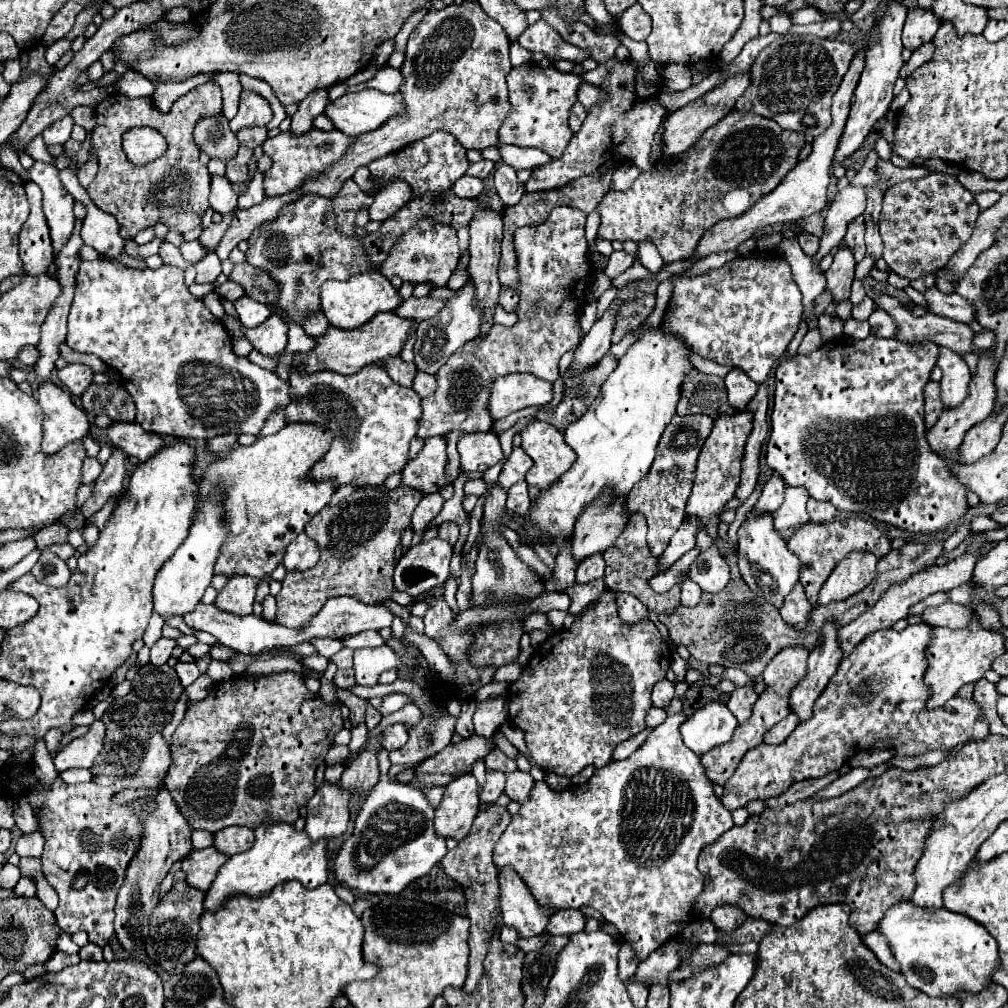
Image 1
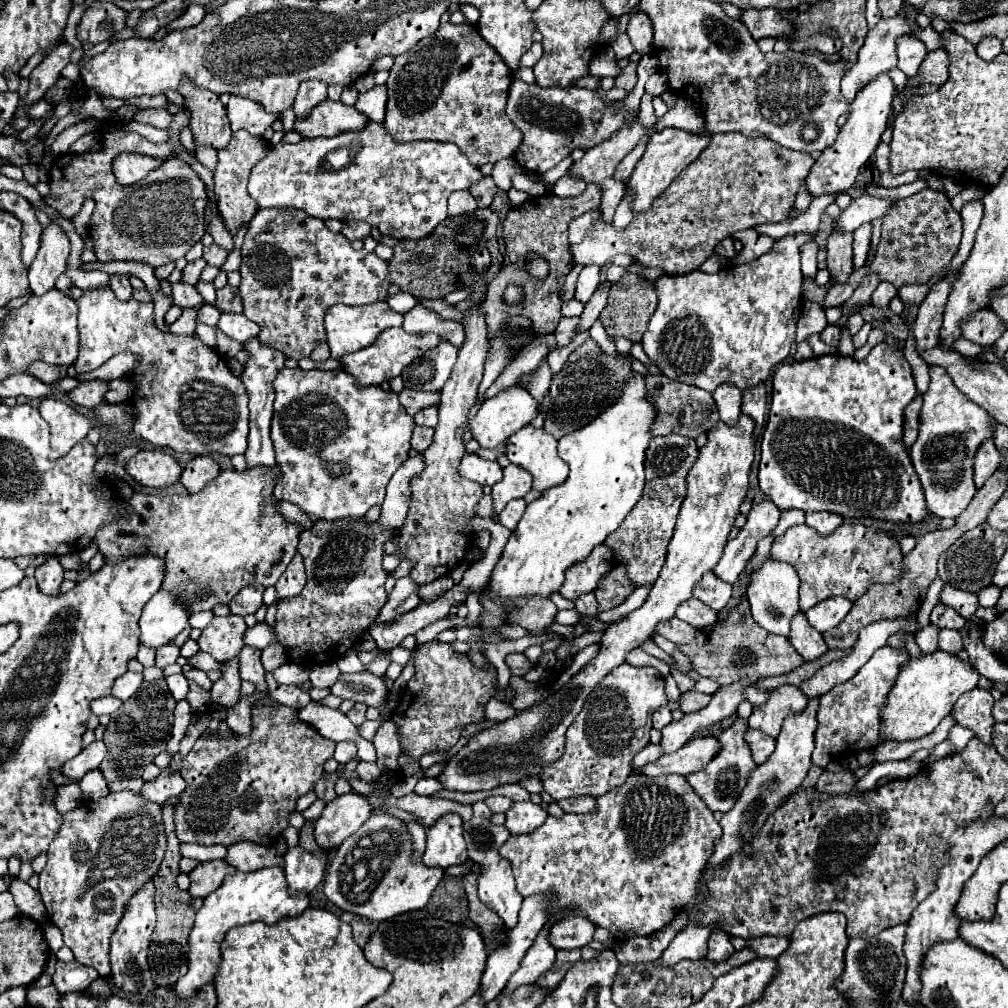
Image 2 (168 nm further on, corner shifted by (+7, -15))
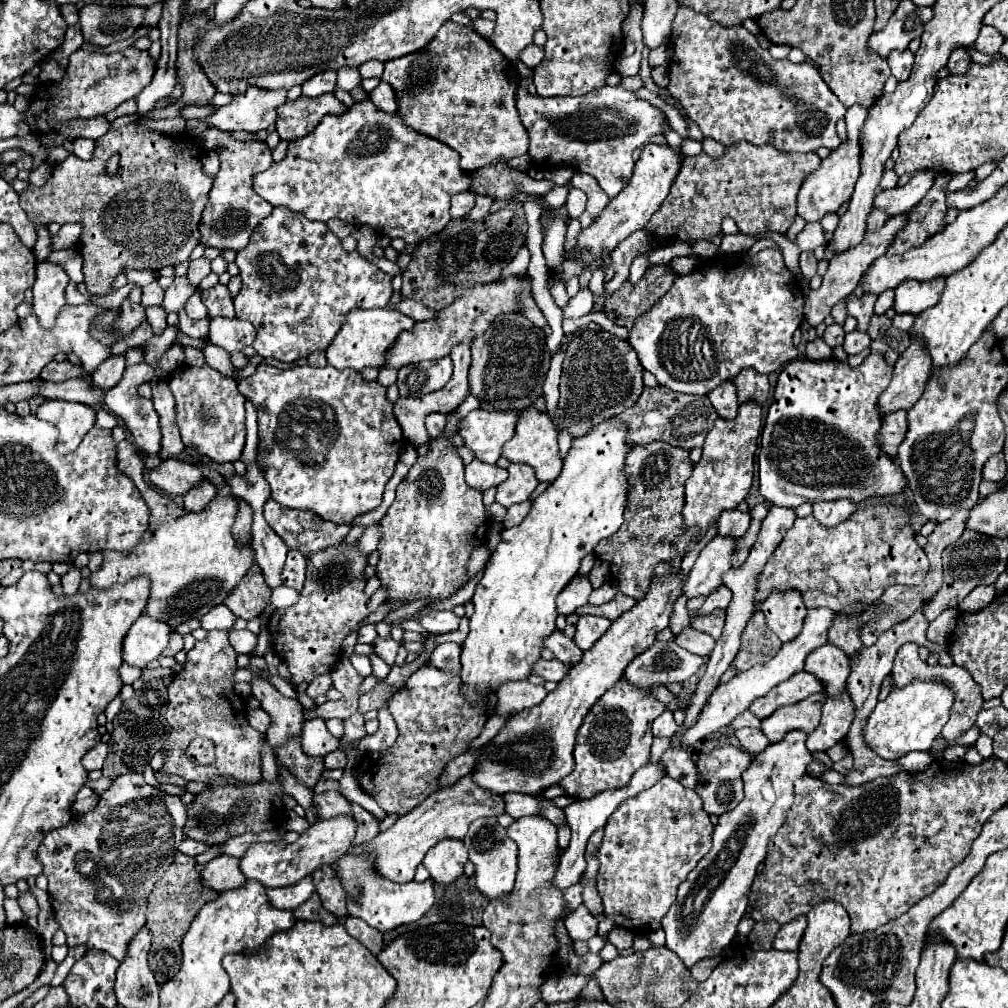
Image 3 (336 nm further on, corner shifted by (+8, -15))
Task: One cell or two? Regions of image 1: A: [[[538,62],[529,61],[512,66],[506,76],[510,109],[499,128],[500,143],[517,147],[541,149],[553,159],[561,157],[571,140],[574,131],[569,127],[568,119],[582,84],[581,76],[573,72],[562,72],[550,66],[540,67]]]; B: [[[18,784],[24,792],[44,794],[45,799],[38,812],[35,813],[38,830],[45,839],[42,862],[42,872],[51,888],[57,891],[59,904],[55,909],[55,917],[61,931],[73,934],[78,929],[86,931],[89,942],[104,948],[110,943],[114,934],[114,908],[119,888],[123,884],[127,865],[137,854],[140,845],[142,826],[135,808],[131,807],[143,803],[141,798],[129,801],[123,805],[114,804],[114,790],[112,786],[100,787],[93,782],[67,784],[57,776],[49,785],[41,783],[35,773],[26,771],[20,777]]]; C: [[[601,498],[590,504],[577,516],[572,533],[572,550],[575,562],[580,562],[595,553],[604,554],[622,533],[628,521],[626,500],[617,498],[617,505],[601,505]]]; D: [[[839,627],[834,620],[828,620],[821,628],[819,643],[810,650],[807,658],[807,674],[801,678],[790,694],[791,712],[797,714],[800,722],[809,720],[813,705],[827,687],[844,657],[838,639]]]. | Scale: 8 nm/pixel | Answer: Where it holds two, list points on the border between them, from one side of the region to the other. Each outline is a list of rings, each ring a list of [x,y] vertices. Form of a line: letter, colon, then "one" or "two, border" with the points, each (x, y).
A: one
B: one
C: one
D: one

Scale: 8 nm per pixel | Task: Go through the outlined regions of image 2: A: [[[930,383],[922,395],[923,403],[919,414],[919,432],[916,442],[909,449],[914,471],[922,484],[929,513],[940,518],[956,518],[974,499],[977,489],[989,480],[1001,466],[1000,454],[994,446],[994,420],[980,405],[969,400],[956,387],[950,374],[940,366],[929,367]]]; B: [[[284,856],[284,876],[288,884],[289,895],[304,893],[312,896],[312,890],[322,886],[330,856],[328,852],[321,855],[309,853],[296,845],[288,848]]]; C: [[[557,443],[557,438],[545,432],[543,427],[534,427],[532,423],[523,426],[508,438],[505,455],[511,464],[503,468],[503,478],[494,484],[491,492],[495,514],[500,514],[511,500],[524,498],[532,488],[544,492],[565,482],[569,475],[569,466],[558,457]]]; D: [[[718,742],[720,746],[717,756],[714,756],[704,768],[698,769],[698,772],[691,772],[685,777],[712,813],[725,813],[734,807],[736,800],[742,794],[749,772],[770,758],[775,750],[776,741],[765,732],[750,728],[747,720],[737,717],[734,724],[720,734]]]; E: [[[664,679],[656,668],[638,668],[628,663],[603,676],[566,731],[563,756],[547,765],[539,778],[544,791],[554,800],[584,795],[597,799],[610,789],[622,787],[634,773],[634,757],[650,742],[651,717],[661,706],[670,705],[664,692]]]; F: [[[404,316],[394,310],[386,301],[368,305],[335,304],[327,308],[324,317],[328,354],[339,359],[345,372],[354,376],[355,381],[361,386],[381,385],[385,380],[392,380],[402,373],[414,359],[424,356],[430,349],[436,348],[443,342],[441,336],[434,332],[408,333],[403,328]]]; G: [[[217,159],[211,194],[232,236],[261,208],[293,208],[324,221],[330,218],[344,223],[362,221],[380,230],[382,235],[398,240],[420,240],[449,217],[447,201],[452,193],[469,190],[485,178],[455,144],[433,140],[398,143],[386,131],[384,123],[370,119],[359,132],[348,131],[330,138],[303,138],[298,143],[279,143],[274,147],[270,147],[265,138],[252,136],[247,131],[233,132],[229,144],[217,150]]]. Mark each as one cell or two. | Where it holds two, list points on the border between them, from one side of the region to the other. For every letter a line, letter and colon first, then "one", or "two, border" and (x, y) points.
A: two, border (992, 439), (988, 439), (974, 453), (973, 482), (976, 489)
B: one
C: two, border (511, 464), (522, 467), (530, 474), (532, 477), (532, 487)
D: two, border (749, 727), (745, 731), (744, 738), (749, 747), (751, 758), (756, 764)
E: one
F: two, border (402, 327), (387, 327), (368, 346), (338, 358)
G: two, border (271, 147), (251, 168), (246, 186), (247, 192), (259, 208)

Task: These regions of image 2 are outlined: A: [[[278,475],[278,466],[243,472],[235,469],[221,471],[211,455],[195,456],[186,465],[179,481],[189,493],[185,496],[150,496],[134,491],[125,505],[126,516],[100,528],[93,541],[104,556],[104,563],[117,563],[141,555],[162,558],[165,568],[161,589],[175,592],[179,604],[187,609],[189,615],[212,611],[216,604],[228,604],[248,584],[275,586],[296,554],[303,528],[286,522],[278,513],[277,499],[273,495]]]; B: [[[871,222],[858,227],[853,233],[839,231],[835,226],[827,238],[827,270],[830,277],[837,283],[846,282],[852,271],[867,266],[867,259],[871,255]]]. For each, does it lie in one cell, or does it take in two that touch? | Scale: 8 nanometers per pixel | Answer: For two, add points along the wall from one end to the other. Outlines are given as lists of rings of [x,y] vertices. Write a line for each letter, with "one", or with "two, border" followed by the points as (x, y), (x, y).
A: two, border (221, 471), (200, 491), (189, 493)
B: two, border (853, 233), (852, 252), (853, 270)

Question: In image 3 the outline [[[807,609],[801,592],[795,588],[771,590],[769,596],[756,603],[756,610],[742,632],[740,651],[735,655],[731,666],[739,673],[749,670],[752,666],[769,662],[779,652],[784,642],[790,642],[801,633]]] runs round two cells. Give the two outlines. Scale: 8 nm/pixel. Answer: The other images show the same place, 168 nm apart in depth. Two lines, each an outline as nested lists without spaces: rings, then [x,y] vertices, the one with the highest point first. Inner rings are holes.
[[[795,588],[788,590],[771,590],[769,596],[756,603],[756,609],[761,610],[768,628],[781,642],[790,642],[801,633],[807,613],[801,592]]]
[[[761,610],[753,612],[742,632],[740,651],[735,655],[731,666],[736,672],[744,672],[752,666],[766,664],[781,649],[780,638],[768,628]]]

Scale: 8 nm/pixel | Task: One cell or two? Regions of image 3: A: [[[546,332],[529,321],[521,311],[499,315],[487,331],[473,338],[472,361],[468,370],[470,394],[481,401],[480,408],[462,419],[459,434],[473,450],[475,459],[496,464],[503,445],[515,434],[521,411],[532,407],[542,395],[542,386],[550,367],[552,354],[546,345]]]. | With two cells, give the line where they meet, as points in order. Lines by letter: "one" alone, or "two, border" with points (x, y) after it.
A: two, border (480, 408), (500, 410), (520, 411)

